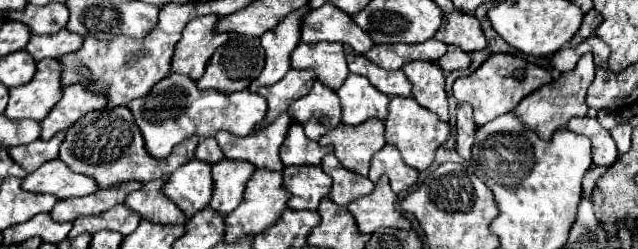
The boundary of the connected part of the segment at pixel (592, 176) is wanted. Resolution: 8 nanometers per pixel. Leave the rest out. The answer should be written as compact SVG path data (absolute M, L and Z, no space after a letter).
M607 167L590 168L582 180L582 195L589 198L597 180L608 170Z

